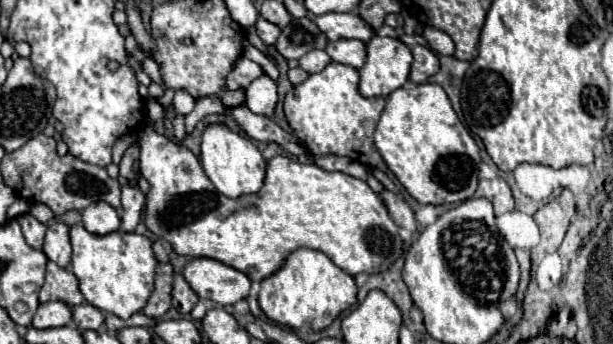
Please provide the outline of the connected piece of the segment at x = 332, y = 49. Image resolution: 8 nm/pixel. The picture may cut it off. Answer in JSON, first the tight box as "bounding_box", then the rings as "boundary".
{"bounding_box":[326,39,366,69],"boundary":[[[356,39],[332,41],[332,43],[328,43],[326,53],[330,55],[332,61],[342,63],[342,65],[350,65],[356,69],[362,69],[362,65],[366,61],[366,45]]]}

